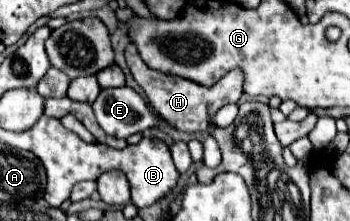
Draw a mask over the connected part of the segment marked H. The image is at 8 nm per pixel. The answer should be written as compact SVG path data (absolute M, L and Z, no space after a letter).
M131 43L125 49L125 59L127 59L127 65L129 65L129 71L131 71L133 79L145 91L145 95L149 99L149 105L157 111L157 115L163 117L175 129L185 131L185 133L205 133L209 127L213 127L213 123L211 123L213 115L223 105L237 103L241 93L243 93L243 73L241 73L241 69L229 71L213 87L203 87L203 85L197 85L195 81L183 79L183 77L171 77L171 75L163 75L159 71L151 71L145 65L145 61L141 61L141 55L137 53L137 47L131 45Z

